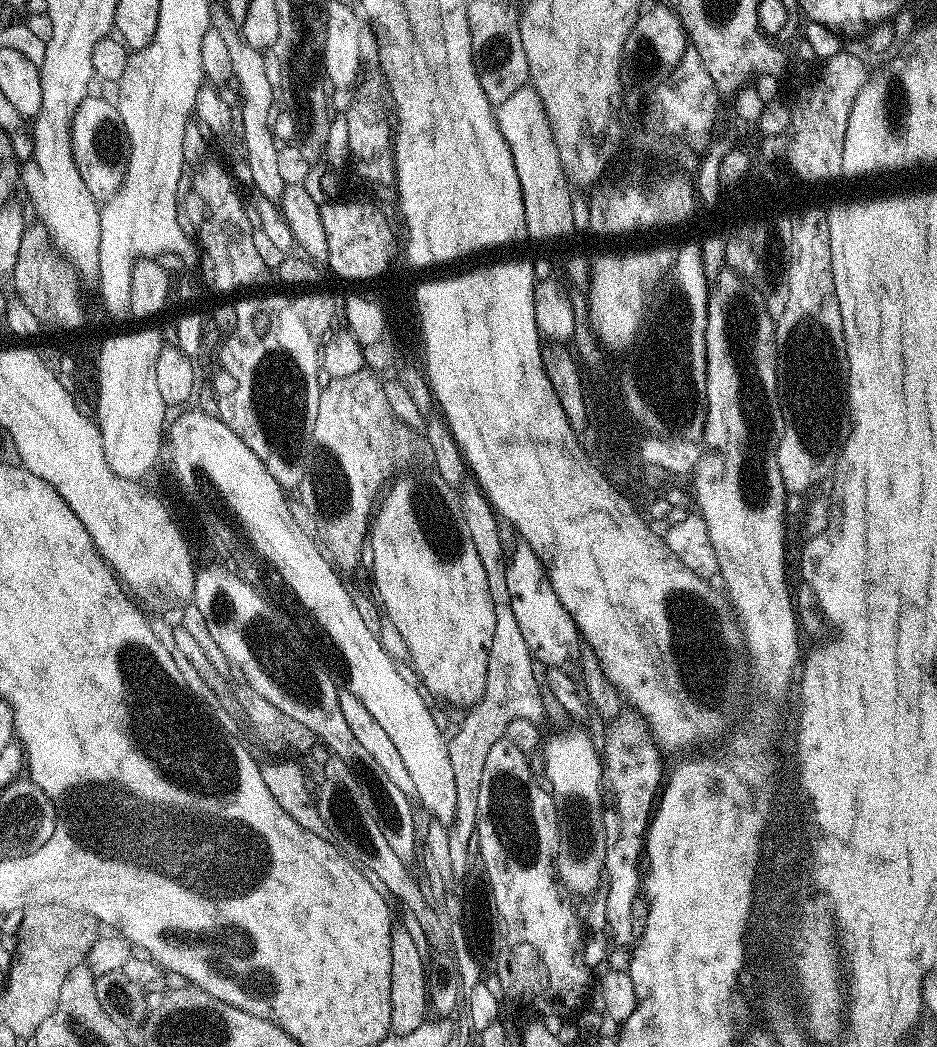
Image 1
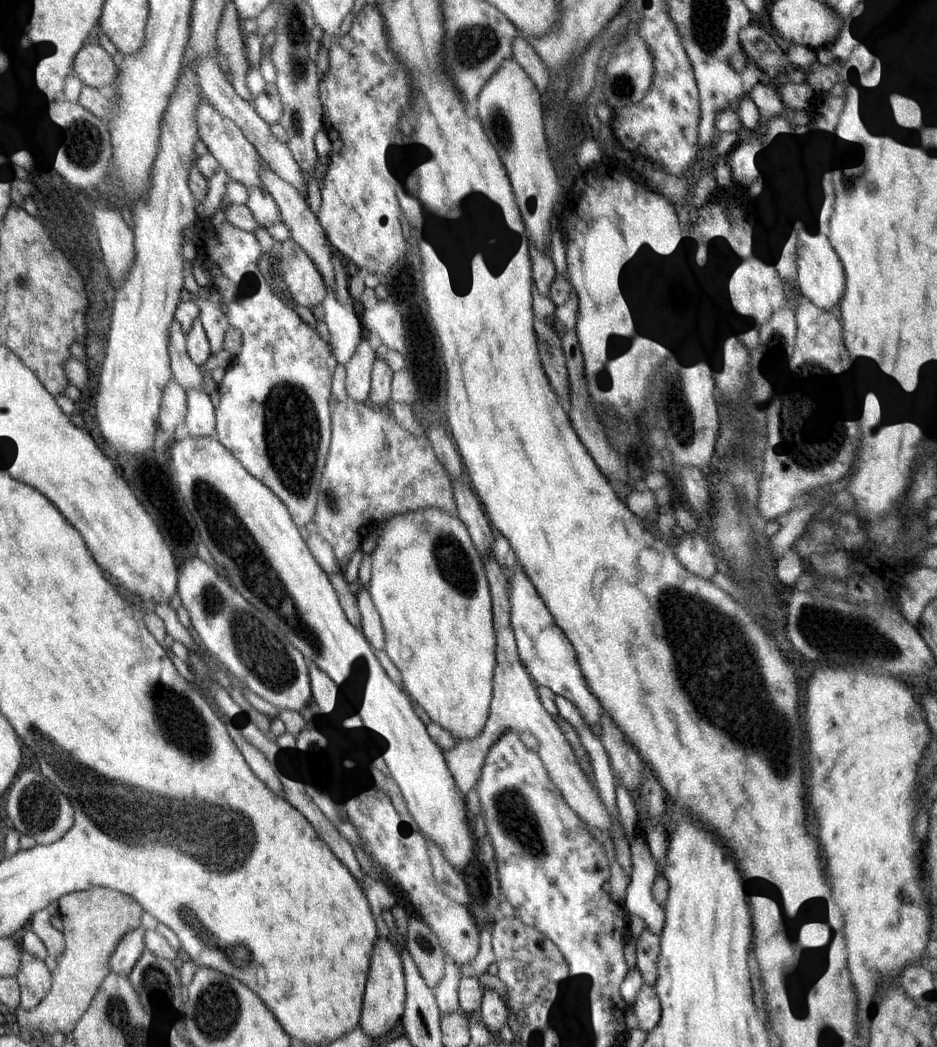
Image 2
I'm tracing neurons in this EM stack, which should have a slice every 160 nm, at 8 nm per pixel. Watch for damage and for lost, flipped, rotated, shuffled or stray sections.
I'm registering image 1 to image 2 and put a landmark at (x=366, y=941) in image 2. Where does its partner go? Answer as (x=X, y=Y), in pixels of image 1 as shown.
(x=391, y=969)

